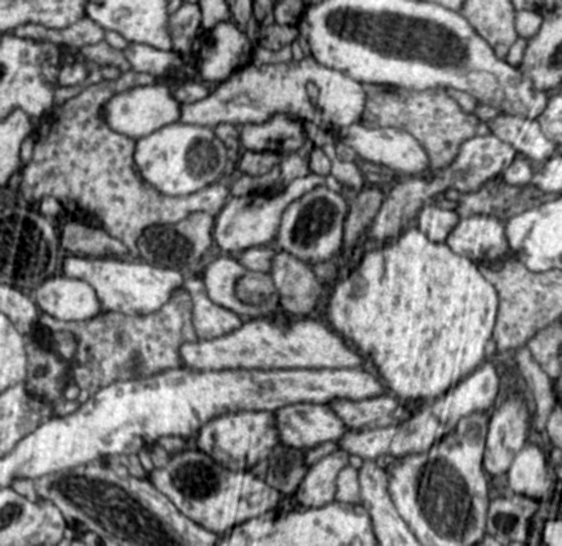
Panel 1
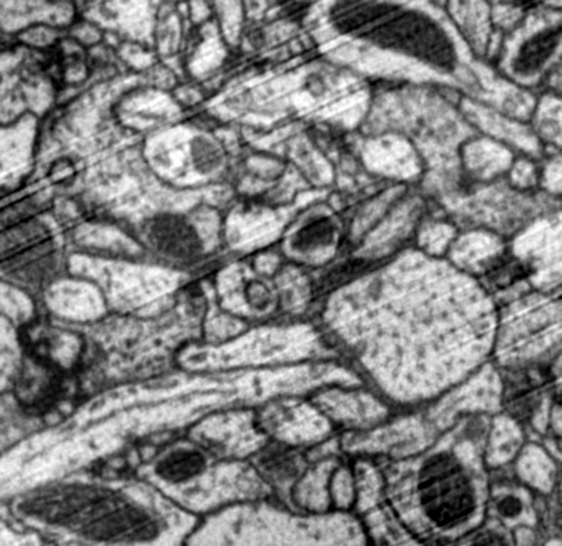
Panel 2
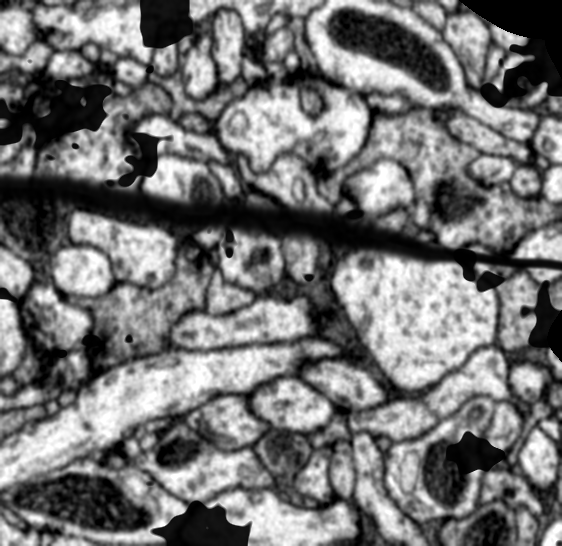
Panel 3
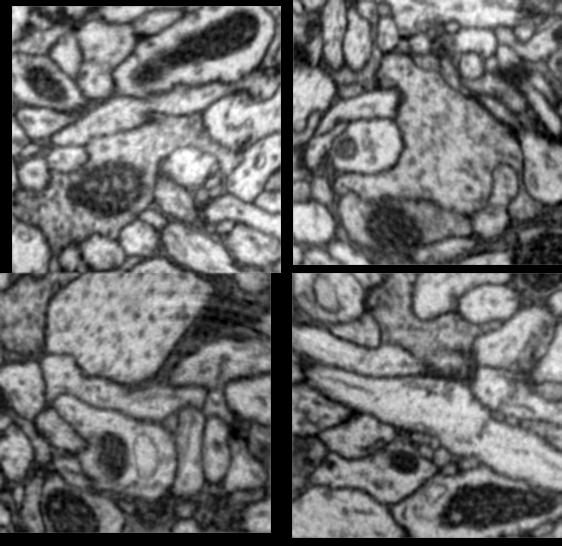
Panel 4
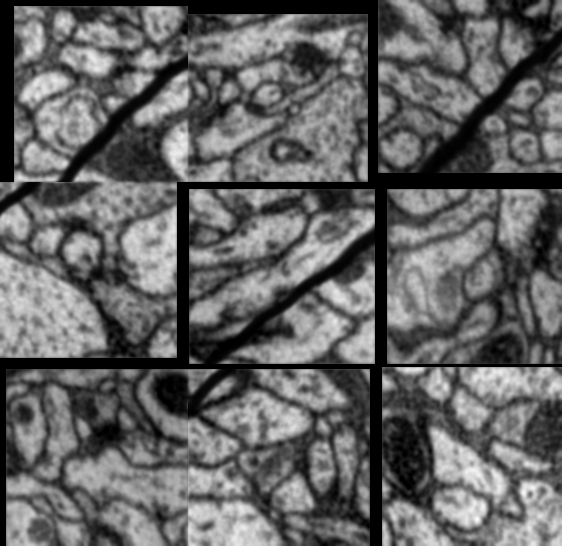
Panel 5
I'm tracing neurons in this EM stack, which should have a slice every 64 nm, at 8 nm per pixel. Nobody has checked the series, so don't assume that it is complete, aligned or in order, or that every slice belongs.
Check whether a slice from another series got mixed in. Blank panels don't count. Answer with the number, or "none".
none

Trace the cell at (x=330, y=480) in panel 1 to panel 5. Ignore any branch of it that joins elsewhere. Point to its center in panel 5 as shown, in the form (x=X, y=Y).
(x=293, y=496)

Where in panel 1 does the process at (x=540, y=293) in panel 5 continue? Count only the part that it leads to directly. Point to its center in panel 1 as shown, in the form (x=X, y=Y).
(x=529, y=476)

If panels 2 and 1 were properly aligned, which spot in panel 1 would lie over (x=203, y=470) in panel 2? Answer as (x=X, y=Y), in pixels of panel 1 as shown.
(x=212, y=489)

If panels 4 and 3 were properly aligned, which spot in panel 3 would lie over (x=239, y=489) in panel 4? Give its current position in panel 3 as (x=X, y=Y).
(x=318, y=501)

